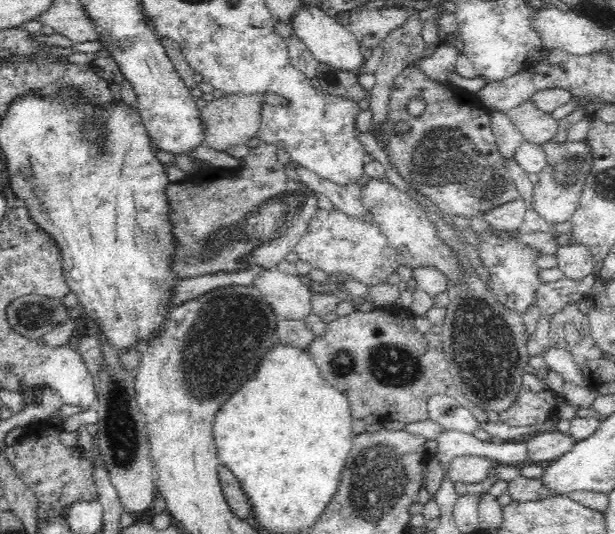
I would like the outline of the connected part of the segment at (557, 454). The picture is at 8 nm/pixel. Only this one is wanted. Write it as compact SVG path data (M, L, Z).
M553 429L532 434L526 443L529 462L545 465L564 456L577 442L569 432Z

